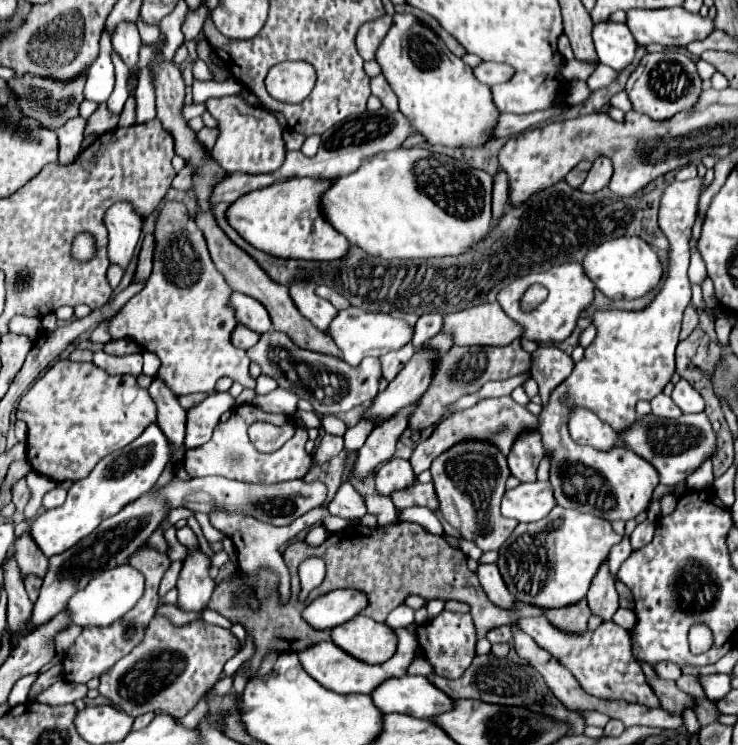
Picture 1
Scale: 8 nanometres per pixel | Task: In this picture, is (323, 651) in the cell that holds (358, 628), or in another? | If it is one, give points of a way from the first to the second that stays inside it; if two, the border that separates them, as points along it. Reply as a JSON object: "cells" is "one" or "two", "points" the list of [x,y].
{"cells":"two","points":[[331,641],[337,645],[337,648],[343,649],[343,652],[346,652],[350,657],[362,660],[365,664],[375,665]]}

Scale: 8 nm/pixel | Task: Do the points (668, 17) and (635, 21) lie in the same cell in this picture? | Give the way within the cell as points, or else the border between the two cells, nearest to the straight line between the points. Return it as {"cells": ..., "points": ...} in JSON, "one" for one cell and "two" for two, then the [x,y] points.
{"cells":"one","points":[[651,21]]}

